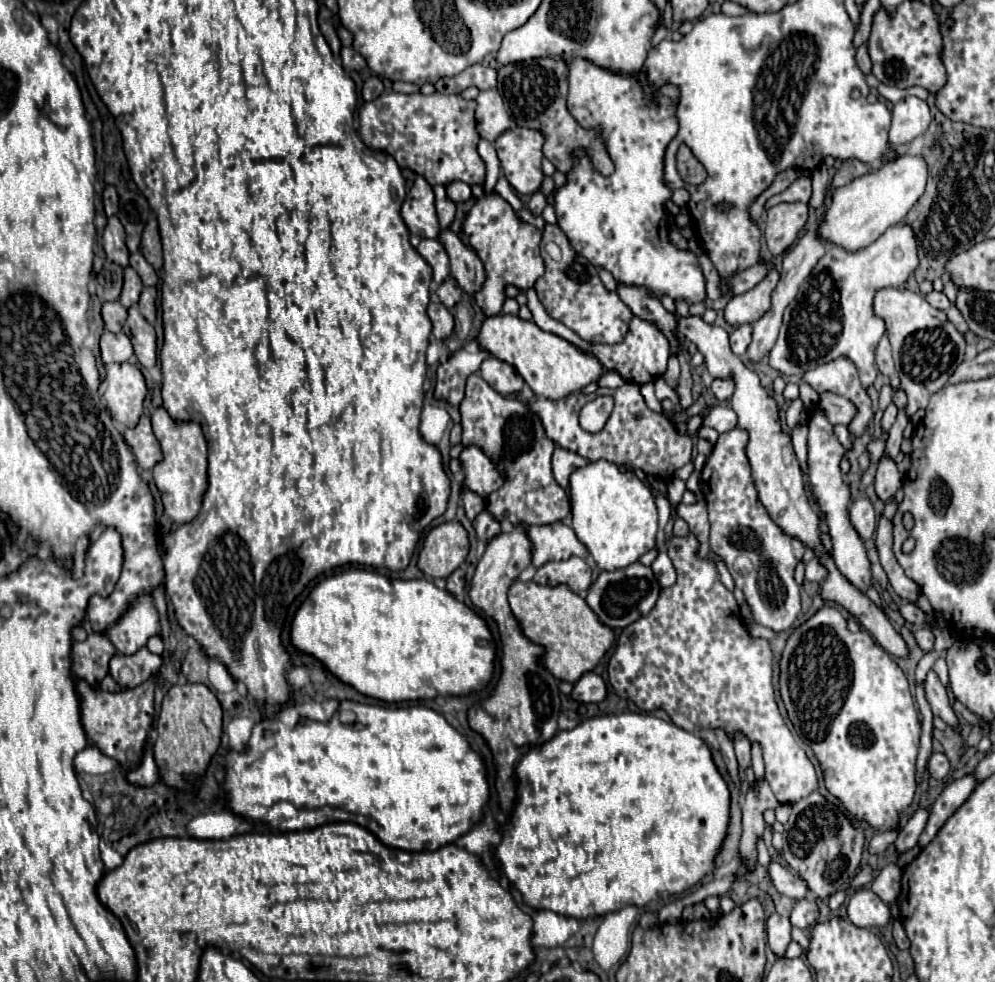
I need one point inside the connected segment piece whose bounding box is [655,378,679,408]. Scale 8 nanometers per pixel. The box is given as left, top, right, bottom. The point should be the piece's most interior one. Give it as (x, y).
(662, 390)

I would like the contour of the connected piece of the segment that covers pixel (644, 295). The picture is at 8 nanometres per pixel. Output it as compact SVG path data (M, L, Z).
M617 284L617 294L633 310L635 316L639 316L647 322L653 322L669 338L673 354L679 354L679 344L673 338L673 330L677 328L677 318L675 318L675 314L671 314L663 308L663 304L657 296L651 296L647 292L647 288L635 288L629 284Z

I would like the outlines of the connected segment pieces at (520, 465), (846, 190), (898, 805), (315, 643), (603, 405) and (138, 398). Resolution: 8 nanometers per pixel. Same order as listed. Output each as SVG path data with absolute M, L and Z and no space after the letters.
M471 374L467 378L465 398L459 404L463 444L479 446L485 450L497 468L507 474L503 488L487 496L487 510L499 520L511 524L551 524L565 520L571 512L567 492L555 482L551 472L551 454L555 442L545 436L541 420L529 410L527 404L505 398L495 392L483 378Z
M901 156L895 162L883 164L879 170L855 178L851 184L835 188L831 204L819 222L817 234L823 242L841 246L847 252L857 252L873 244L889 226L899 224L911 206L925 192L927 164L919 156Z
M823 606L819 608L809 620L805 620L801 626L797 626L787 644L785 644L785 650L783 650L783 656L781 656L781 662L779 662L779 690L781 690L781 700L787 708L787 714L789 714L789 720L795 728L795 732L799 734L799 738L813 748L817 760L821 762L823 766L823 780L825 780L825 786L827 790L839 798L843 802L843 806L847 808L849 814L861 818L861 820L867 820L875 830L889 830L889 828L897 828L897 820L899 820L899 812L905 810L911 800L913 800L913 794L915 794L915 762L917 762L917 752L919 752L919 736L921 736L921 724L919 724L919 714L914 698L910 692L909 682L903 674L903 670L897 666L897 662L869 636L867 630L859 630L859 632L849 632L847 630L847 622L845 618L841 616L841 612L833 606Z
M351 568L345 570L341 574L329 576L323 582L319 582L311 594L307 596L307 600L301 604L301 608L297 610L295 618L293 618L293 626L291 626L291 640L293 646L313 654L317 660L321 660L341 682L357 688L361 694L377 698L377 700L385 700L385 702L409 702L409 700L429 700L435 696L467 696L469 692L482 688L488 683L495 672L495 656L497 656L497 648L494 645L486 647L477 646L480 639L491 640L491 630L487 626L487 622L475 614L469 606L465 606L463 602L459 602L451 592L437 588L431 580L427 578L419 578L419 580L391 580L387 576L381 576L377 572L371 570L359 570L359 568Z
M595 398L593 402L585 404L583 410L581 410L581 416L579 416L581 428L587 430L587 432L603 430L605 422L611 414L611 406L613 406L611 398Z
M129 362L107 366L107 388L105 388L103 398L107 400L109 412L111 412L121 424L125 424L127 428L133 428L133 426L137 424L139 416L143 414L145 396L147 396L147 384L145 384L145 378L143 378L143 374L141 374L141 370L139 370L137 366L129 364Z

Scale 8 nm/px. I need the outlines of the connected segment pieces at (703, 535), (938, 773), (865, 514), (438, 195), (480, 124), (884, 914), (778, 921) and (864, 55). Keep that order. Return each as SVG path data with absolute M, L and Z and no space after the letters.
M697 502L697 504L677 504L677 516L683 518L691 532L695 532L695 538L699 540L699 550L697 556L699 558L707 558L709 556L709 522L707 522L707 506L705 502Z
M933 752L933 756L927 762L927 770L929 770L929 774L933 778L945 778L949 774L949 770L951 770L949 758L943 752Z
M861 496L853 502L851 510L849 510L849 522L855 528L855 532L861 536L863 542L871 542L875 528L877 528L877 520L875 520L875 512L873 512L873 504L869 502L867 496Z
M435 186L435 188L433 188L433 192L435 192L437 218L439 218L441 228L445 230L445 228L453 222L453 218L455 218L455 204L447 198L447 194L445 194L445 188L443 188L443 186Z
M483 90L477 96L477 134L489 142L495 142L499 134L509 128L509 114L497 90Z
M857 890L847 906L849 920L859 928L885 926L891 920L891 906L871 890Z
M775 912L767 918L765 926L767 926L767 944L773 950L773 954L781 958L791 942L791 922L787 916Z
M867 42L856 49L856 61L864 75L868 75L872 72L871 60L867 52Z

